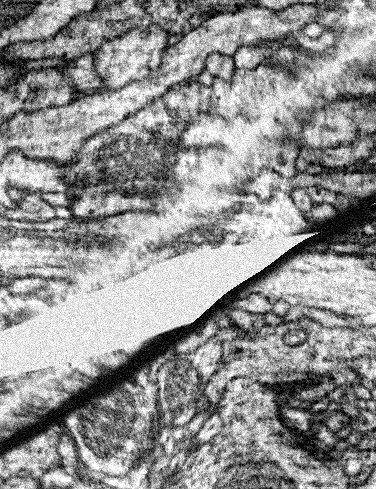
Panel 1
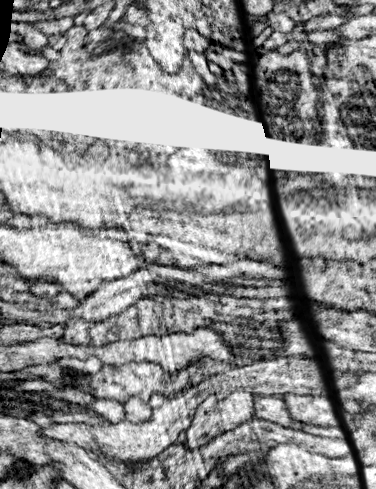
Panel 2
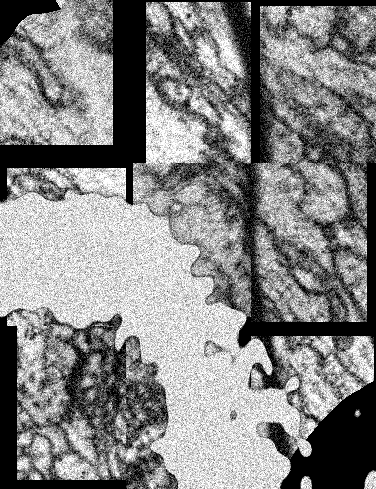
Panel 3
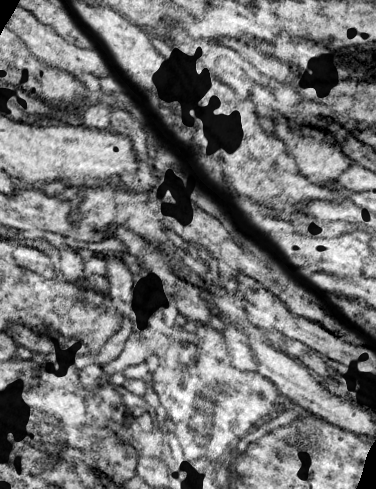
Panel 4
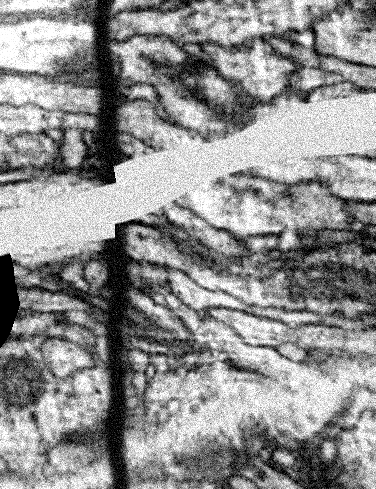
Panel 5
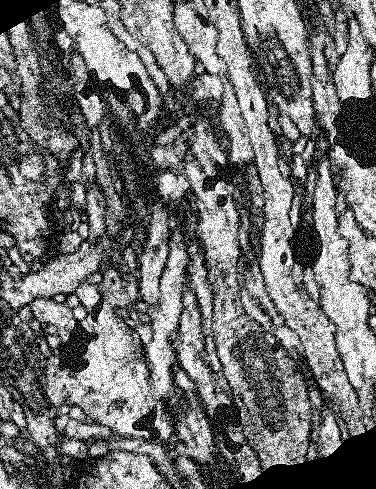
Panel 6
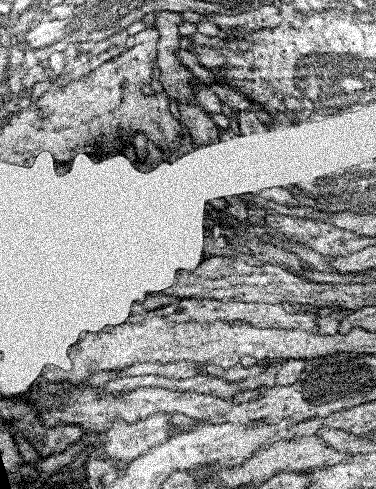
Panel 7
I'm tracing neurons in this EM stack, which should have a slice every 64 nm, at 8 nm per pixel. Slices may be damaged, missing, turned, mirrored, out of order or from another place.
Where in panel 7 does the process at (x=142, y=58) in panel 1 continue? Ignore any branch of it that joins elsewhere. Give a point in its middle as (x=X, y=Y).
(x=123, y=443)

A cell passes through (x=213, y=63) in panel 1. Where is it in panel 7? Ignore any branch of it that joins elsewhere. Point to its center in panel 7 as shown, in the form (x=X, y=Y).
(x=288, y=373)

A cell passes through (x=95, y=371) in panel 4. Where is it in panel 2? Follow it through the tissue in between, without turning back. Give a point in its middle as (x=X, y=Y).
(x=194, y=39)

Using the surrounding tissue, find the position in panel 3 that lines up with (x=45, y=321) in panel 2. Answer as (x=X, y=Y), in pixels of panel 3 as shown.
(x=201, y=75)

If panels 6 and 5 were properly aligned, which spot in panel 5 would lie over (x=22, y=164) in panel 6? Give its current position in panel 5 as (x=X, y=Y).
(x=55, y=367)

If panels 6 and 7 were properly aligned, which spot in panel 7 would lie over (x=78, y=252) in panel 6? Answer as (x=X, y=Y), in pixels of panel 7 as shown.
(x=201, y=106)

